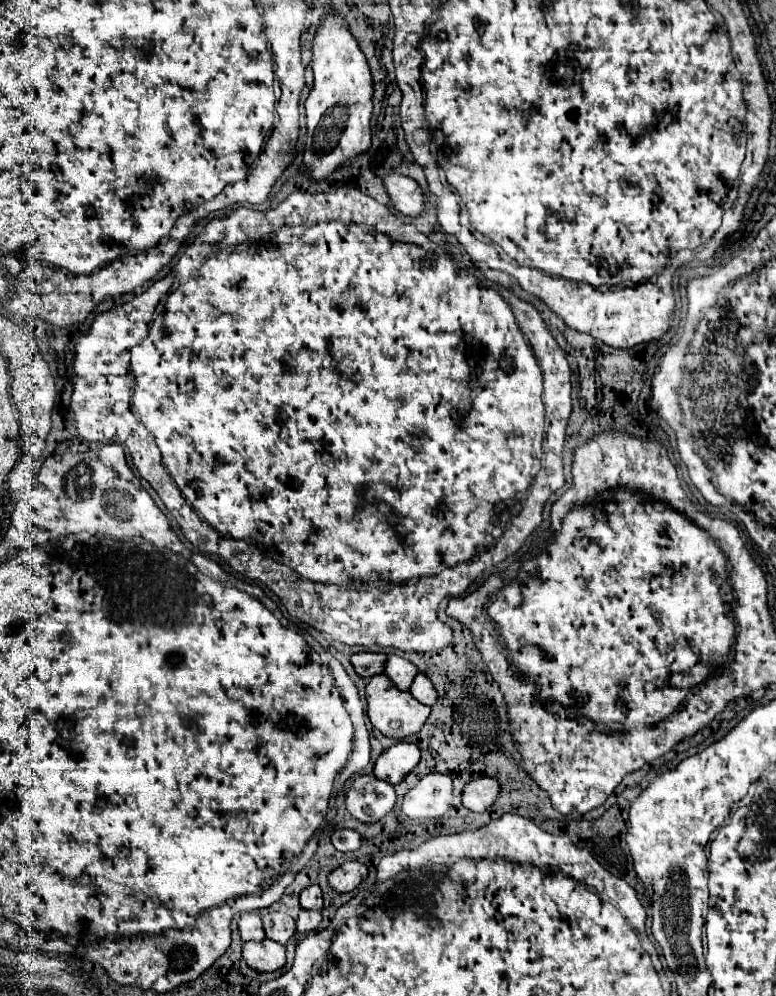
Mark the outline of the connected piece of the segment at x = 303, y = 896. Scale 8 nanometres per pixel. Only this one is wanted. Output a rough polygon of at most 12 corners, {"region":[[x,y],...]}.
{"region":[[310,885],[300,893],[300,907],[322,911],[322,891]]}

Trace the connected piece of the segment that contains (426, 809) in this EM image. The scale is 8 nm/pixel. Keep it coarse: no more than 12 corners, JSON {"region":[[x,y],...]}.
{"region":[[430,773],[404,797],[412,819],[444,817],[454,805],[450,775]]}

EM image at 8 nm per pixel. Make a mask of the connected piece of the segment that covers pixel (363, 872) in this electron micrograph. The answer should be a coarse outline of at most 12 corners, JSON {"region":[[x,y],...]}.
{"region":[[348,861],[328,875],[336,893],[350,893],[366,879],[364,863]]}

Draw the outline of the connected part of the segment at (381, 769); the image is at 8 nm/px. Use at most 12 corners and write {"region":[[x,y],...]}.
{"region":[[400,741],[378,757],[374,775],[398,785],[420,763],[420,749]]}

